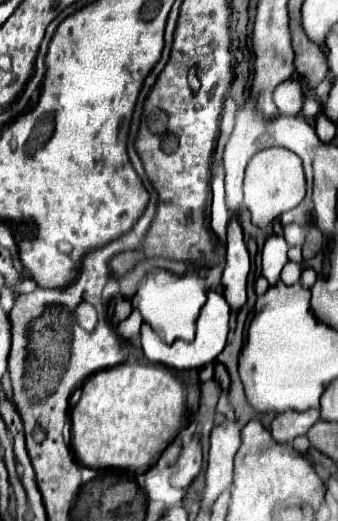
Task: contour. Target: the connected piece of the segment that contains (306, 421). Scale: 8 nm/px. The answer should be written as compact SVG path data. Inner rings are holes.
M308 410L304 414L278 414L270 426L270 434L278 444L290 444L294 438L304 436L318 418L320 414L316 410Z

